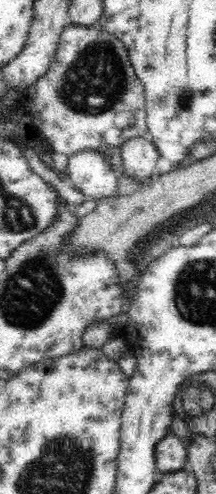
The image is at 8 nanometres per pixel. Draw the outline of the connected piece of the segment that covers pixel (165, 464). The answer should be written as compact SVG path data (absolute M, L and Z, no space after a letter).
M172 433L166 434L156 446L156 468L159 474L180 472L186 465L187 448L185 442Z

